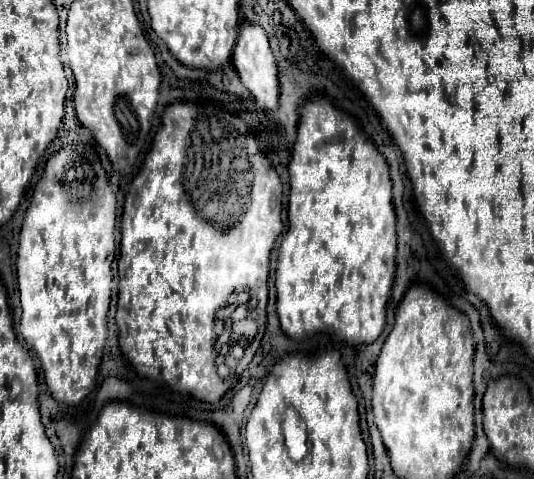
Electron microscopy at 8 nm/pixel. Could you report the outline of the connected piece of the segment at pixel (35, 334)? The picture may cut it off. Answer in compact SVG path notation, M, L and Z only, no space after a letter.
M77 143L77 145L69 145L63 147L61 151L57 151L45 165L45 173L41 177L41 181L35 187L31 205L25 213L25 221L21 227L21 239L19 239L19 253L17 253L17 285L19 285L19 293L21 293L21 325L19 331L25 337L27 345L37 353L37 357L41 359L41 365L45 369L45 381L49 391L53 393L53 397L59 403L65 405L73 405L77 407L93 389L97 383L97 371L99 371L99 363L103 357L103 349L105 349L105 339L107 339L107 311L109 311L109 297L111 297L111 281L113 281L113 273L111 273L111 265L115 259L115 195L109 187L109 179L105 169L101 167L99 155L93 151L93 147Z

